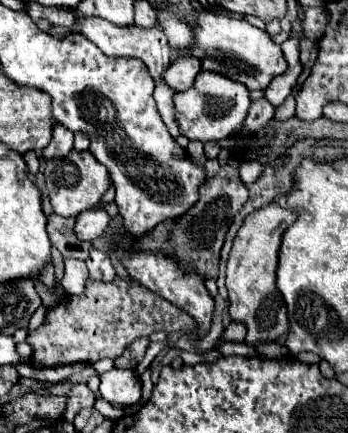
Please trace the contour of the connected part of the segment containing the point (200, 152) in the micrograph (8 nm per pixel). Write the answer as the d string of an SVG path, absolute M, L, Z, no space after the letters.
M190 141L190 143L188 143L188 151L190 151L190 155L192 155L200 165L204 165L204 163L206 163L204 143L202 143L202 141Z

